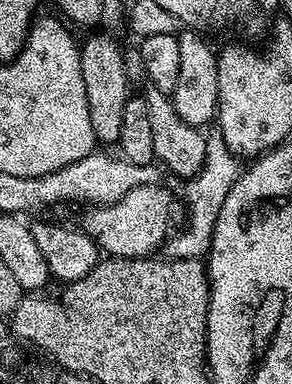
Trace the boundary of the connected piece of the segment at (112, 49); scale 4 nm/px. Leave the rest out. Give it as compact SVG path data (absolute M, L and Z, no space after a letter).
M93 33L86 43L80 44L83 89L87 89L87 109L91 113L91 129L97 143L120 144L123 133L123 105L131 98L129 71L125 68L125 55L109 33Z

